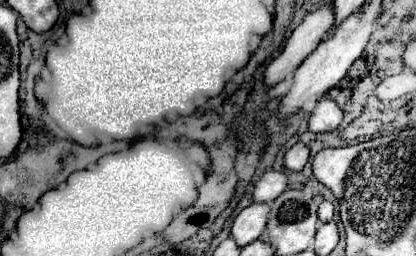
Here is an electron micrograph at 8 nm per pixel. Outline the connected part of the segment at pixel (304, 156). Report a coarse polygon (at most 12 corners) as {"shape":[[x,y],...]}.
{"shape":[[293,144],[285,154],[285,168],[303,170],[309,160],[307,144]]}

